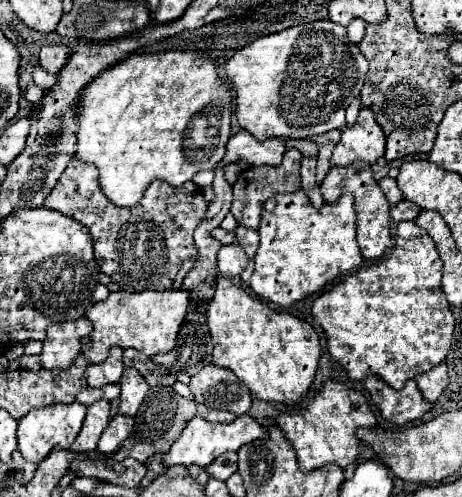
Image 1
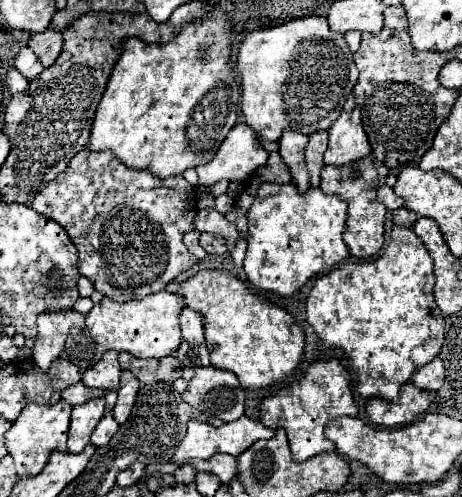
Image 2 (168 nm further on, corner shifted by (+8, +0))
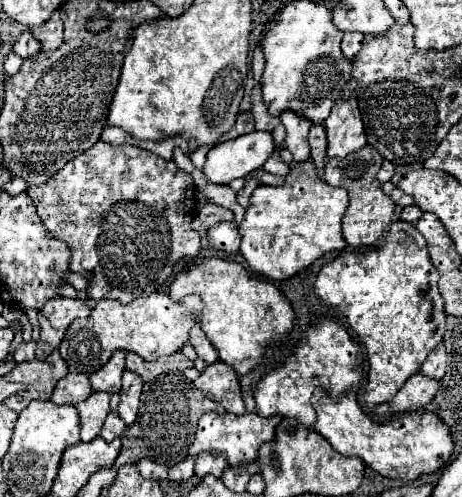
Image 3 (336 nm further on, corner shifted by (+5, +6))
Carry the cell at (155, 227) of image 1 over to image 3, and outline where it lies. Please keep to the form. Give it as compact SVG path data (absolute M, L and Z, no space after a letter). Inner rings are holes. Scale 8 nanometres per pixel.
M97 141L91 149L75 157L75 161L69 161L53 179L39 187L29 187L27 195L35 203L47 233L61 239L71 249L69 271L79 275L91 273L85 291L87 297L97 301L113 299L125 305L161 289L175 265L183 257L195 257L201 247L199 233L191 229L197 211L195 183L191 175L181 171L175 161L165 161L139 147Z

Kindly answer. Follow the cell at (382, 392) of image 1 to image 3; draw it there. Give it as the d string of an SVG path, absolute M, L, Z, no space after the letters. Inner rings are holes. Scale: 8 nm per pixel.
M415 373L413 377L407 379L407 383L399 389L399 393L389 403L377 405L375 411L379 415L389 415L389 413L403 413L403 411L421 409L421 407L425 407L427 403L433 401L437 389L439 389L437 379Z

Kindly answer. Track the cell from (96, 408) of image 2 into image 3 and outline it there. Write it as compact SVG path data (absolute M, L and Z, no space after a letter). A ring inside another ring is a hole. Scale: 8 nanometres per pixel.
M95 391L91 393L85 401L77 403L75 409L79 411L81 417L81 441L91 441L99 435L101 425L109 413L109 393L103 391Z

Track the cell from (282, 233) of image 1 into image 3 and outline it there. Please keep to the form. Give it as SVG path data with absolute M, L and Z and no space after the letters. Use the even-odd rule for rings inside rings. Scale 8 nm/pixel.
M313 161L293 165L285 185L259 185L249 201L245 219L239 225L243 235L241 255L255 273L283 281L329 251L343 251L345 239L341 235L341 219L347 209L349 195L343 187L331 187L317 177Z

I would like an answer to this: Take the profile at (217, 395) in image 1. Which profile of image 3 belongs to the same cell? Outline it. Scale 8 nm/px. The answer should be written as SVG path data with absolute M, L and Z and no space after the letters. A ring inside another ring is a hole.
M223 361L207 365L207 369L193 381L193 385L211 401L221 405L225 411L235 415L245 413L237 373Z

